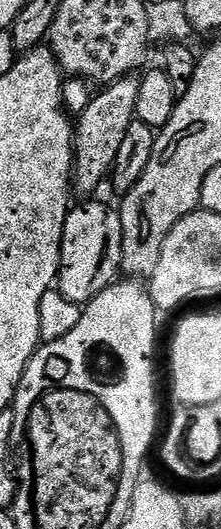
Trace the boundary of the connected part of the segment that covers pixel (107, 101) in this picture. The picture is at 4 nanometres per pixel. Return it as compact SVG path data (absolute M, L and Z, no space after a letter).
M126 75L116 81L106 84L105 89L94 92L91 103L76 118L73 131L73 171L71 181L81 189L96 190L99 183L110 172L115 151L119 149L119 142L123 139L123 131L135 119L135 99L139 93L138 78Z

